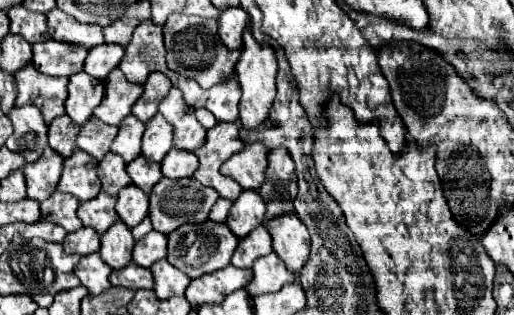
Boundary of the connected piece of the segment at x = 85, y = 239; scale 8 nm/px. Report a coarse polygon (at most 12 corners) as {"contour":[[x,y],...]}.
{"contour":[[93,228],[65,236],[69,254],[99,252],[99,234]]}

